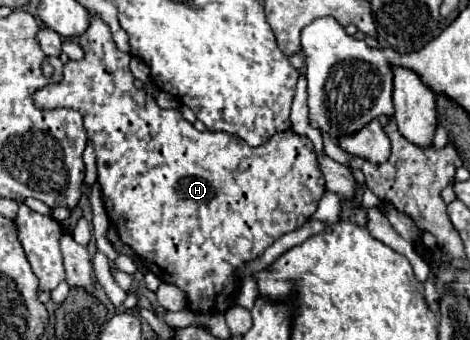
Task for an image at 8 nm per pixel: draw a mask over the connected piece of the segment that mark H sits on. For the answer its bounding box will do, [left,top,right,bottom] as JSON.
[33,17,325,313]

